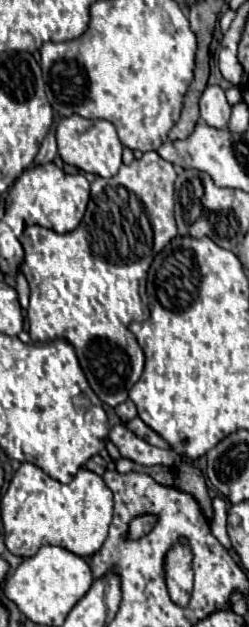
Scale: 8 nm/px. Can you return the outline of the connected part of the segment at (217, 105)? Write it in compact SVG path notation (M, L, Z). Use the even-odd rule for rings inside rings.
M207 86L199 100L201 120L213 128L227 128L231 118L231 106L225 98L225 92L219 86Z

